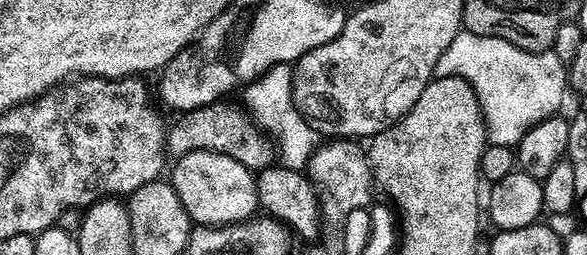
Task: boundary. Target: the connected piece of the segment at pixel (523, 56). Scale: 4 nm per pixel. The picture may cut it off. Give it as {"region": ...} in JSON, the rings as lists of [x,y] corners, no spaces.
{"region":[[[466,29],[460,31],[451,41],[449,47],[439,57],[434,69],[436,78],[449,75],[466,80],[474,88],[482,109],[488,143],[510,148],[518,146],[521,137],[532,124],[556,114],[561,109],[559,107],[568,90],[566,64],[557,57],[554,50],[527,51],[503,38],[485,37]]]}

